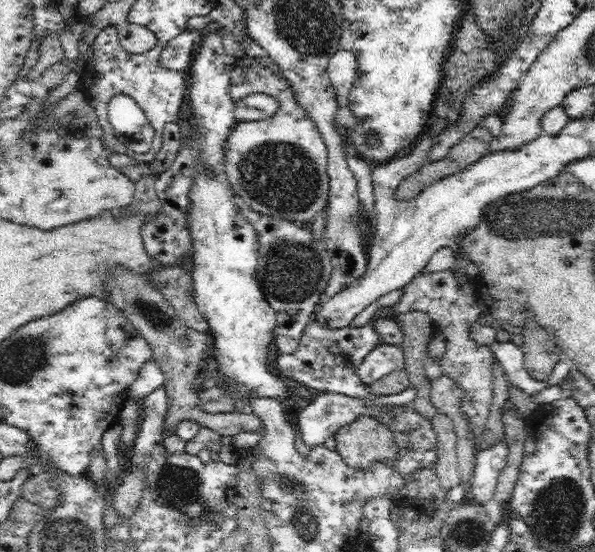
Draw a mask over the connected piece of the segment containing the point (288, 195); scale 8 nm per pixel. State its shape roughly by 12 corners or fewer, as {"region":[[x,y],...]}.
{"region":[[269,54],[229,71],[238,122],[224,171],[259,214],[309,225],[330,188],[327,147]]}

